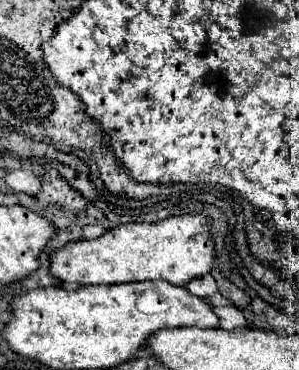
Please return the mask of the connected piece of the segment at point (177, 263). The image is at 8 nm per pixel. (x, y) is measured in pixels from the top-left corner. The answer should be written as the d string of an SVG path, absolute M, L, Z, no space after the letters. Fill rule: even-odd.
M202 214L170 216L156 224L120 224L100 238L78 240L50 256L50 276L74 284L122 284L138 280L166 280L182 286L212 270L214 244Z

